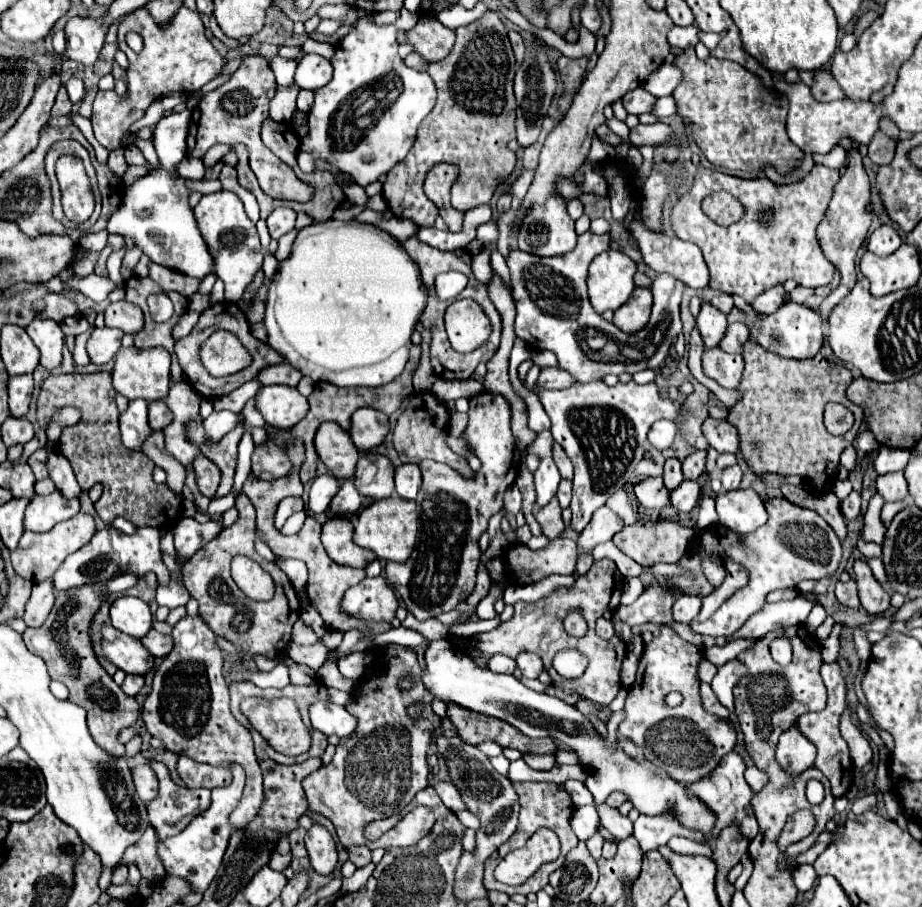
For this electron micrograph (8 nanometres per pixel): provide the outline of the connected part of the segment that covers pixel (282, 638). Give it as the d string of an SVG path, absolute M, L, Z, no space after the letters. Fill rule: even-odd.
M243 492L235 496L235 508L239 510L237 522L233 526L225 528L215 540L211 540L207 546L203 546L199 552L195 552L191 556L191 560L183 566L183 580L185 580L187 592L199 602L199 614L203 616L207 626L215 634L219 634L219 636L231 640L235 646L243 648L247 652L245 666L249 670L257 670L257 666L253 662L253 654L263 654L267 658L275 658L281 650L285 650L291 640L291 628L293 628L295 620L299 618L299 612L295 612L297 598L295 600L291 598L293 586L291 586L287 574L275 562L267 562L253 550L255 508L249 502L249 498L245 498ZM239 554L259 562L261 568L273 576L275 586L277 586L273 600L257 602L257 600L247 598L237 588L235 580L231 578L231 560Z

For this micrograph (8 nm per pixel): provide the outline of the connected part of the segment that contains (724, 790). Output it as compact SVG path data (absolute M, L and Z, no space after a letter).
M729 752L721 762L719 766L713 770L713 774L709 778L703 778L699 782L693 782L689 786L691 794L695 794L697 798L701 798L715 814L717 814L717 824L715 824L715 830L713 830L713 836L719 834L725 826L729 824L739 824L741 826L741 832L747 836L747 838L755 838L757 836L757 830L759 830L759 824L755 818L747 816L745 814L745 806L751 802L753 798L753 790L751 786L745 782L743 778L743 772L745 772L745 760L739 752Z

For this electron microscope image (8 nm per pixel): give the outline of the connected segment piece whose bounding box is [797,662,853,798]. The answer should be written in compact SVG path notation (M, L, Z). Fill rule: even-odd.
M835 662L821 666L821 678L829 692L827 708L821 712L805 712L797 724L799 724L799 730L817 746L815 768L819 768L829 778L831 792L835 798L839 798L839 796L845 796L847 790L853 786L853 762L849 758L849 746L839 734L839 718L845 708L845 680L841 678L841 670L837 668Z

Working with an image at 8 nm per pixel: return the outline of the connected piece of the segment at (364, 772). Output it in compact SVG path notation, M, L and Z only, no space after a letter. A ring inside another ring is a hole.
M387 644L377 648L377 662L381 662L381 666L363 674L357 692L349 696L345 706L357 718L357 730L341 738L329 766L321 766L321 770L303 780L309 808L333 822L345 848L367 846L369 840L363 834L367 822L399 814L419 790L427 788L427 752L431 748L433 730L439 728L443 720L431 708L433 694L429 694L422 684L422 668L417 668L419 662L415 650ZM407 674L413 680L413 688L401 692L397 684L399 678ZM413 700L425 702L425 714L419 720L409 718L405 712Z

